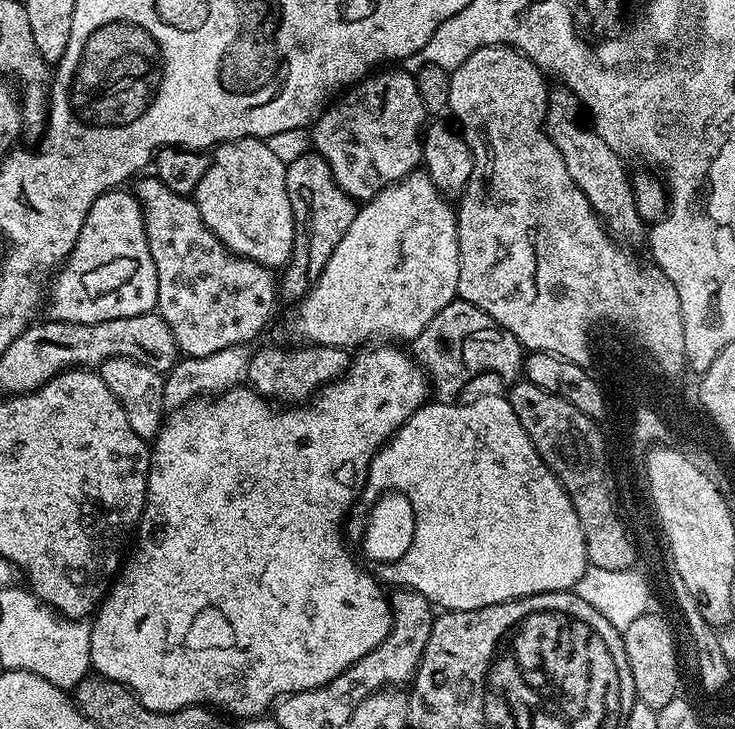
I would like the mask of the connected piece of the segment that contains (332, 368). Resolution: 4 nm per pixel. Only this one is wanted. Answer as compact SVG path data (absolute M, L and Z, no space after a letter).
M321 344L296 346L289 352L280 348L264 348L254 352L248 362L247 383L260 396L288 406L299 406L312 399L325 384L331 384L348 370L350 356L343 348L327 348Z

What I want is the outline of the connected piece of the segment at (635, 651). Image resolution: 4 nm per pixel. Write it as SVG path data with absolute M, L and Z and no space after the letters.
M647 610L627 626L622 635L626 646L626 662L634 674L634 690L639 703L660 709L678 696L680 688L680 660L676 657L676 636L660 616Z

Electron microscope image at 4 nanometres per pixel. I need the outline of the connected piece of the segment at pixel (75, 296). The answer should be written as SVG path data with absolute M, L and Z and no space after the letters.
M128 190L104 192L90 206L74 250L59 265L47 289L47 319L89 324L110 318L130 318L155 309L158 274L154 258L150 258L144 210L131 191L124 191Z

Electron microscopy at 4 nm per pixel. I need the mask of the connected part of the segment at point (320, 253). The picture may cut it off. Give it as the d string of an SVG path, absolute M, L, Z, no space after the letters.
M312 150L286 164L286 190L290 194L296 229L292 256L282 269L284 277L279 277L278 292L283 299L285 296L291 302L299 302L316 283L326 262L330 262L334 246L342 242L342 234L350 230L350 222L354 222L358 204L341 190L338 182L334 182L330 166Z

